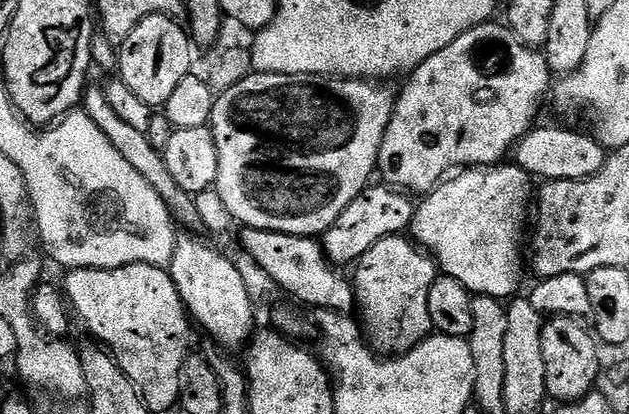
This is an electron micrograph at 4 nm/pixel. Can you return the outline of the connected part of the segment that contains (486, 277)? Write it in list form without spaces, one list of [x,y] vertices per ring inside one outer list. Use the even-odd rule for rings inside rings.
[[[506,166],[466,169],[439,183],[423,198],[426,199],[423,203],[415,206],[409,234],[413,242],[433,257],[441,274],[460,281],[471,296],[487,295],[510,301],[522,287],[522,222],[526,219],[526,198],[530,195],[532,179],[521,167]]]

